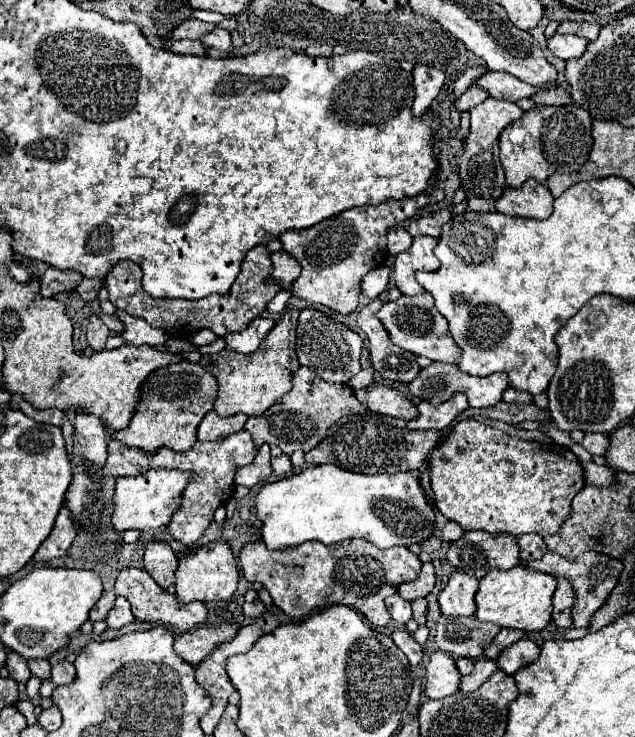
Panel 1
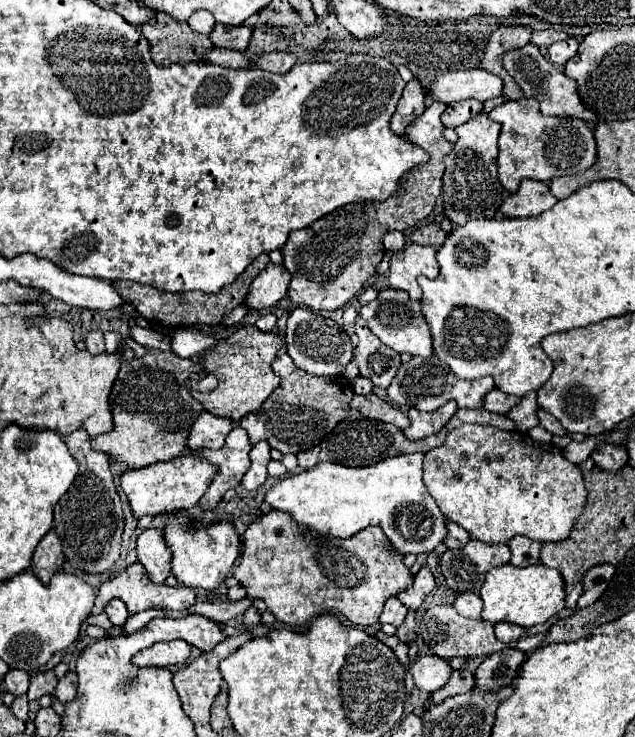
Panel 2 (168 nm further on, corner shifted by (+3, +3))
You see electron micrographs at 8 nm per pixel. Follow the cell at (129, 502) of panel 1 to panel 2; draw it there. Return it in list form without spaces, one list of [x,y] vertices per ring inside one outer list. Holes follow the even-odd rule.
[[[180,454],[170,462],[146,466],[140,470],[126,470],[120,478],[120,486],[126,492],[136,518],[170,514],[174,510],[188,510],[190,506],[194,506],[206,494],[216,472],[218,468],[204,458],[196,454]]]

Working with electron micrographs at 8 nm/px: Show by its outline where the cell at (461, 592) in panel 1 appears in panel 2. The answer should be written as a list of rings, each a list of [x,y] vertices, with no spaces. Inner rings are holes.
[[[466,592],[466,594],[456,594],[456,602],[454,608],[458,614],[466,616],[466,618],[474,618],[474,620],[482,620],[482,598]]]

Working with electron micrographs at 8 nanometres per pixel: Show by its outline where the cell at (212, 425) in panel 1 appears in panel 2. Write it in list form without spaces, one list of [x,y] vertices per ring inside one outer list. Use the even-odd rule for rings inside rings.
[[[202,412],[190,430],[186,446],[190,450],[194,450],[194,448],[218,450],[224,446],[224,438],[232,428],[234,428],[234,422],[220,418],[220,416],[214,416],[210,412]]]

